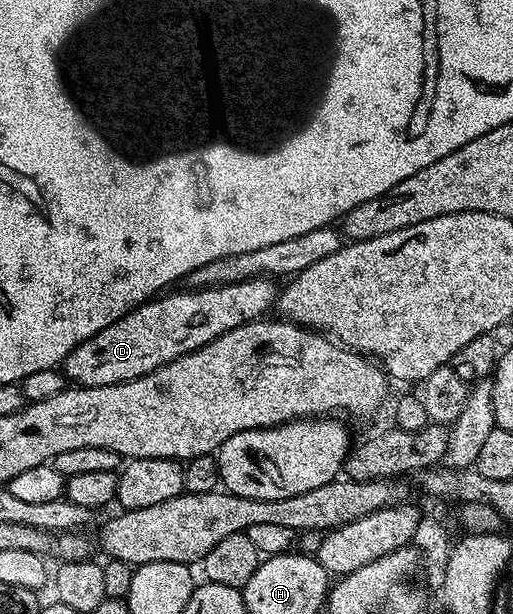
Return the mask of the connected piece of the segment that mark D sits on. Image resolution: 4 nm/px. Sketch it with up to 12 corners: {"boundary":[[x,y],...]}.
{"boundary":[[266,276],[146,300],[83,340],[77,386],[147,376],[274,309]]}

